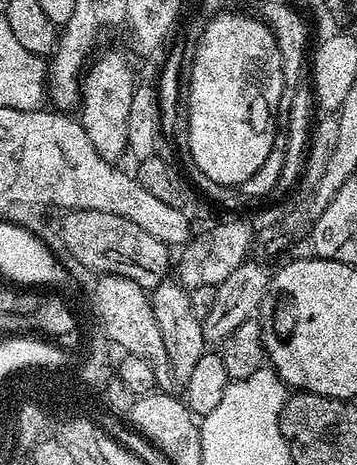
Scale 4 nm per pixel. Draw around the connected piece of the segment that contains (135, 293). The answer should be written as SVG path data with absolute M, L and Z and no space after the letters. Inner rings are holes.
M103 275L96 280L101 313L108 323L110 335L121 340L122 352L138 355L155 369L155 381L160 390L169 393L174 390L175 380L171 373L171 365L167 361L167 349L163 346L163 337L159 333L159 325L155 321L153 301L150 292L122 275Z

